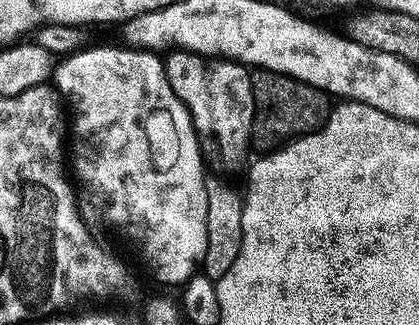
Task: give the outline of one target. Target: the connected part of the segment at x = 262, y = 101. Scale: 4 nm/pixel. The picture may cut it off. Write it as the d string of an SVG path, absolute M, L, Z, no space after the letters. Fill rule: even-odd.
M258 73L251 78L250 84L254 94L254 120L250 141L262 153L276 151L301 136L313 135L325 123L332 110L332 103L326 92L287 75Z

